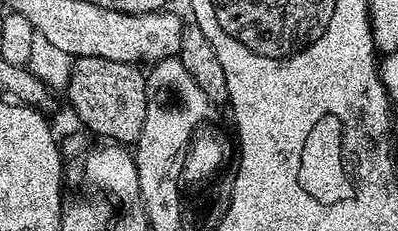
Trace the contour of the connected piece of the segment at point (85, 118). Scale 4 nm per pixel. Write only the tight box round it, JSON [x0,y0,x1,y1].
[65,56,147,144]

